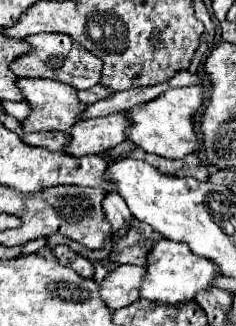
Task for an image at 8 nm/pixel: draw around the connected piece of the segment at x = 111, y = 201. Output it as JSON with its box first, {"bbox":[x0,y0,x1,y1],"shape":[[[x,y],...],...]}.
{"bbox":[102,193,132,235],"shape":[[[108,193],[102,205],[104,205],[104,213],[112,225],[112,231],[116,235],[124,235],[128,229],[128,221],[132,221],[132,213],[130,213],[126,201],[116,193]]]}

